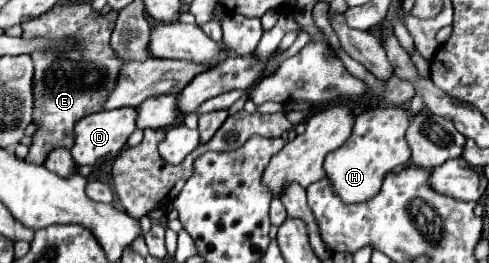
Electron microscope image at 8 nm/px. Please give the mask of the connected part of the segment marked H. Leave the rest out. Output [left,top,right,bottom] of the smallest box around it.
[325,107,411,205]

